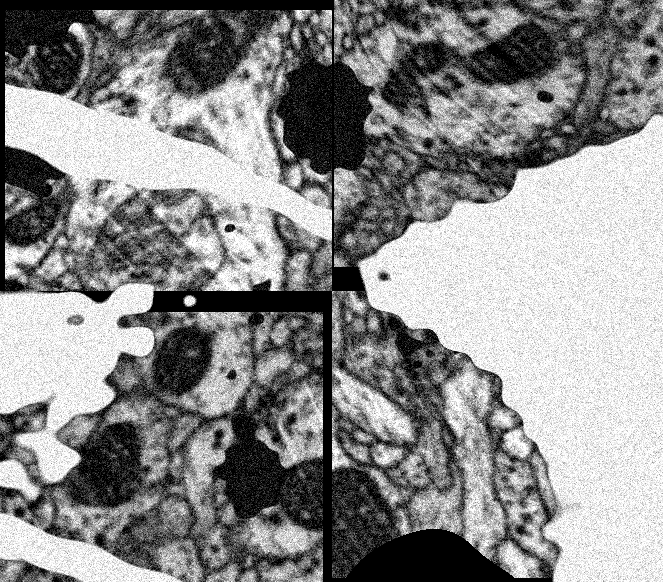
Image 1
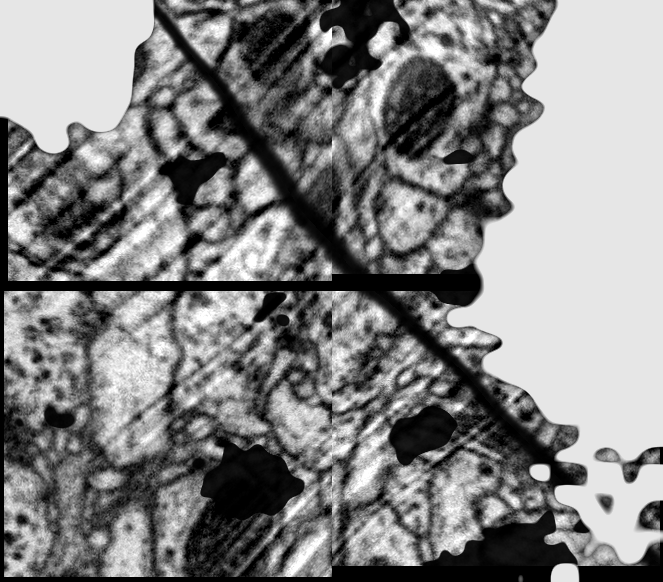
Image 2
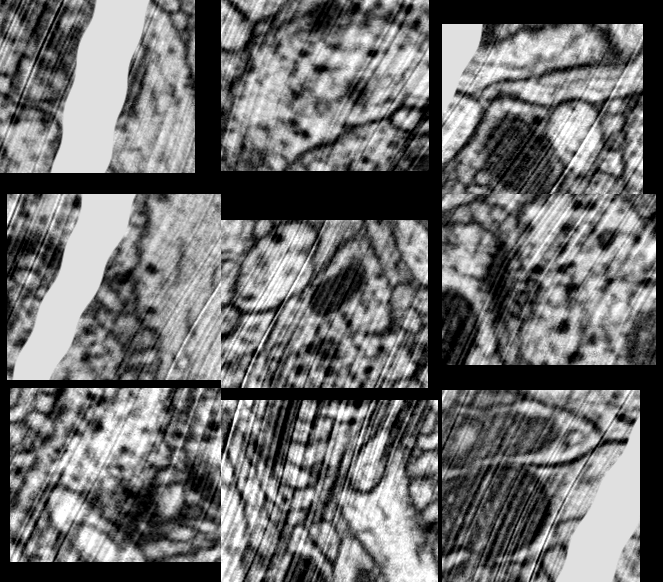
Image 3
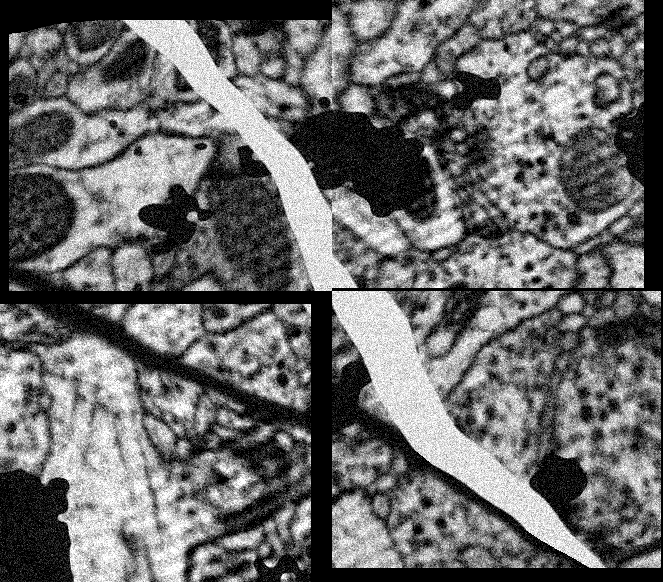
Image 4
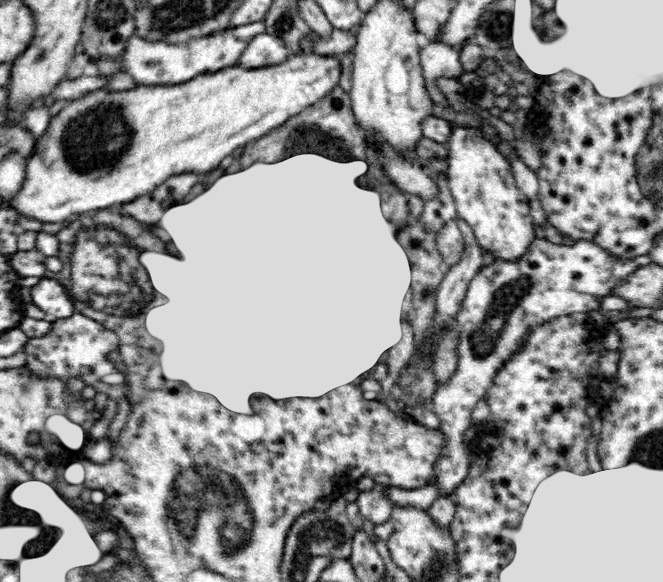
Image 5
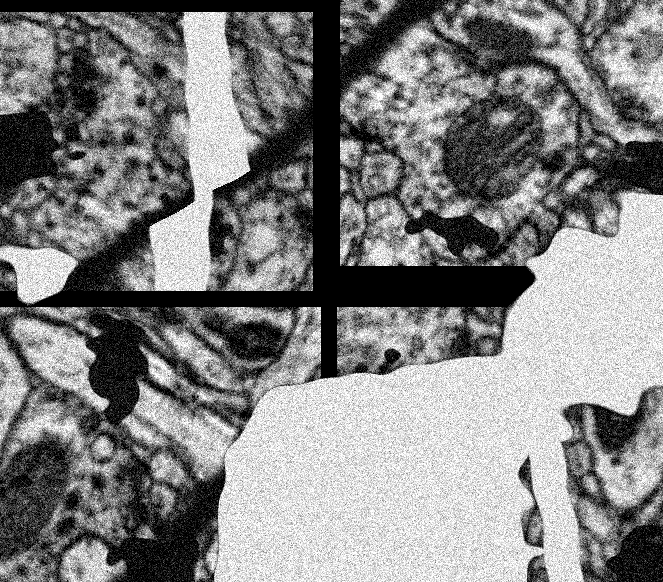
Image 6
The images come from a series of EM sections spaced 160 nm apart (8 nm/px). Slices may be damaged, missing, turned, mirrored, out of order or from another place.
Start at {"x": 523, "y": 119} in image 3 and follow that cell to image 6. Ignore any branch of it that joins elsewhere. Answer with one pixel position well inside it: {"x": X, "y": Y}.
{"x": 45, "y": 491}

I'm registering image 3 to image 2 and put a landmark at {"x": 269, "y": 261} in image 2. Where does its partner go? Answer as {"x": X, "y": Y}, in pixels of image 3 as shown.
{"x": 268, "y": 336}

